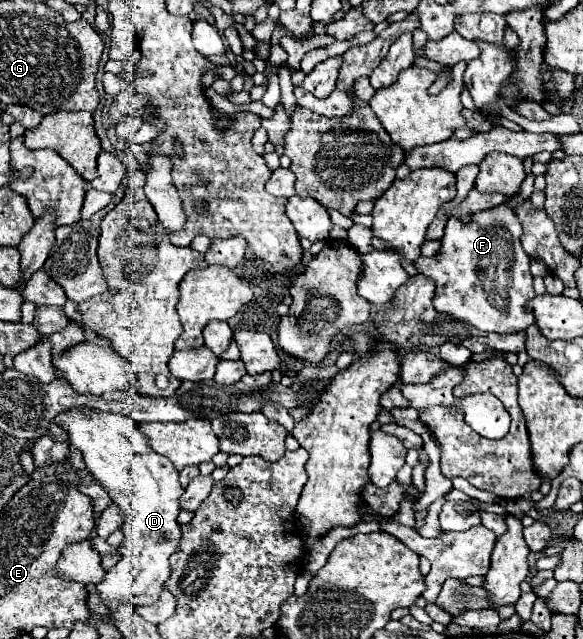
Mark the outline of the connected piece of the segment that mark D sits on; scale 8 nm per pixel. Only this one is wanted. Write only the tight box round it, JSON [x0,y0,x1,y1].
[56,409,184,609]

